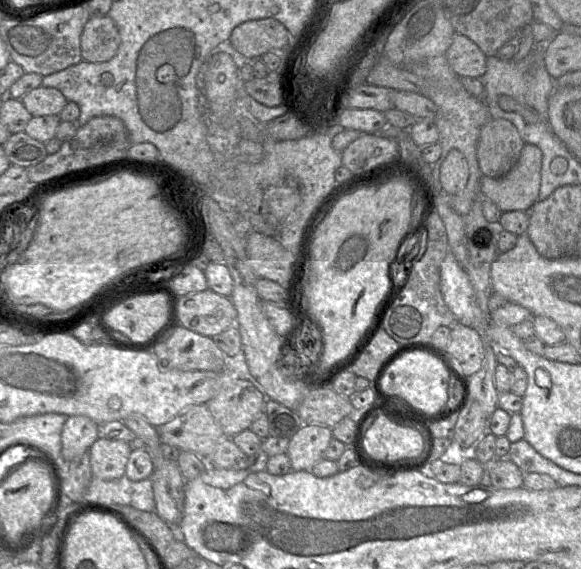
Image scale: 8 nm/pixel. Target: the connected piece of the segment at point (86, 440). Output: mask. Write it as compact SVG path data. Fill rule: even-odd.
M69 416L63 426L62 433L61 433L61 441L62 441L62 459L64 463L69 463L73 461L75 458L80 457L85 452L88 452L90 447L98 438L105 438L100 437L100 425L97 424L95 421L90 419L86 416Z

